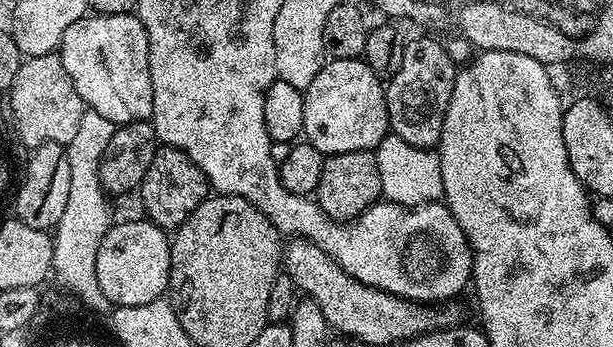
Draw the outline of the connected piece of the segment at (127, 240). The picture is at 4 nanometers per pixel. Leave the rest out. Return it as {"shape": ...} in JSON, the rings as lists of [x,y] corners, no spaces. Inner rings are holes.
{"shape":[[[148,219],[140,220],[110,224],[99,243],[99,255],[95,255],[95,279],[99,279],[99,291],[103,291],[105,298],[117,307],[160,301],[169,288],[170,234]]]}

